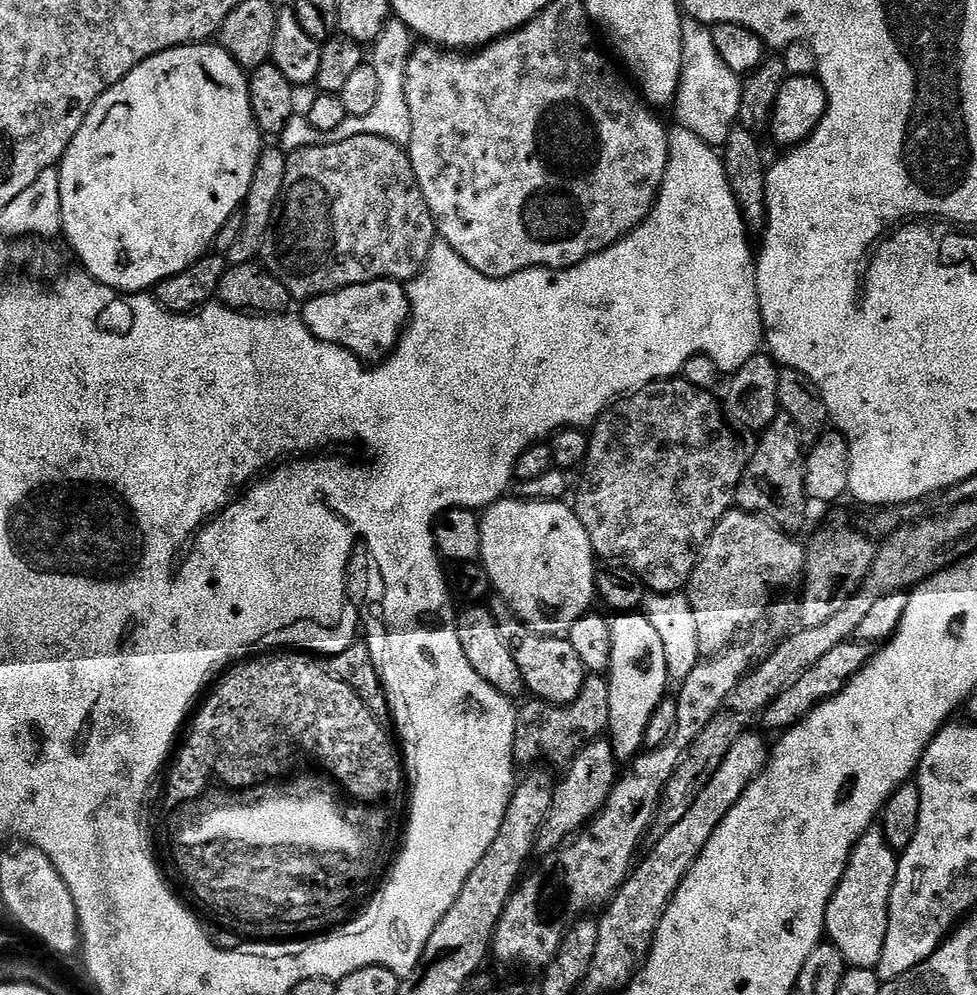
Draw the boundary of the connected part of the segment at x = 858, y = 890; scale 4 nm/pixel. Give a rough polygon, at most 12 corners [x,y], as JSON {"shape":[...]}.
{"shape":[[884,833],[854,846],[830,898],[845,965],[882,958],[897,863]]}

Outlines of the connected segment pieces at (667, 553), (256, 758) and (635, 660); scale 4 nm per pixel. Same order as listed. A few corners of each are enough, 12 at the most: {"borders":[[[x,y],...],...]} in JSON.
{"borders":[[[683,378],[591,425],[574,511],[601,561],[687,589],[746,452]],[[304,654],[245,659],[167,769],[180,832],[312,752],[389,816],[393,737]],[[639,611],[608,624],[607,735],[617,761],[644,748],[670,687],[662,637]]]}

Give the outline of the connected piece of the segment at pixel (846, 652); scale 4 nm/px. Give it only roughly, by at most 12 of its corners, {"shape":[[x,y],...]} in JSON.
{"shape":[[851,640],[814,662],[762,713],[787,730],[836,696],[872,659]]}

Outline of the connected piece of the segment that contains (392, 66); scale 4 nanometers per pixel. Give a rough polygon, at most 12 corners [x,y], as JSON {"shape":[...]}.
{"shape":[[386,22],[370,48],[378,102],[348,116],[323,143],[377,136],[410,142],[406,66],[414,33]]}

